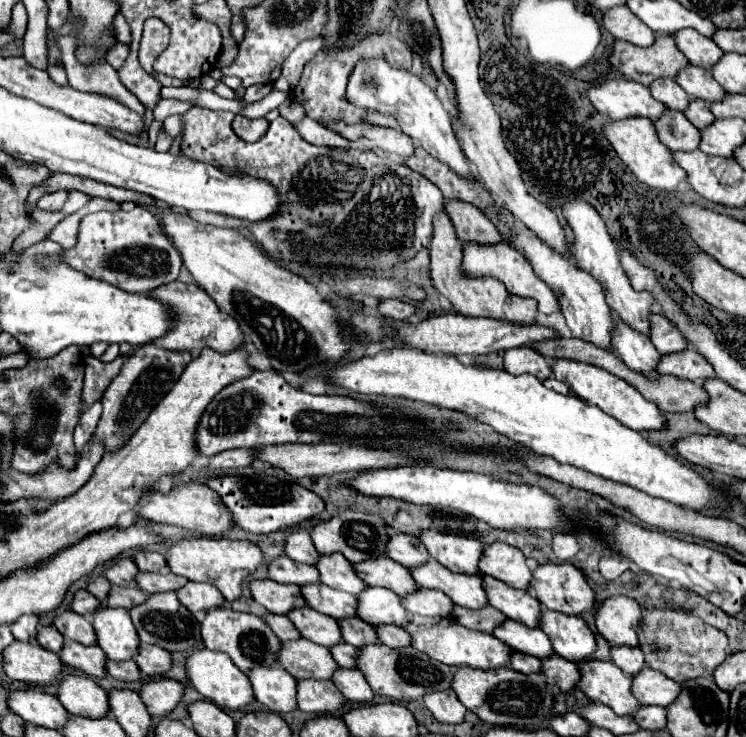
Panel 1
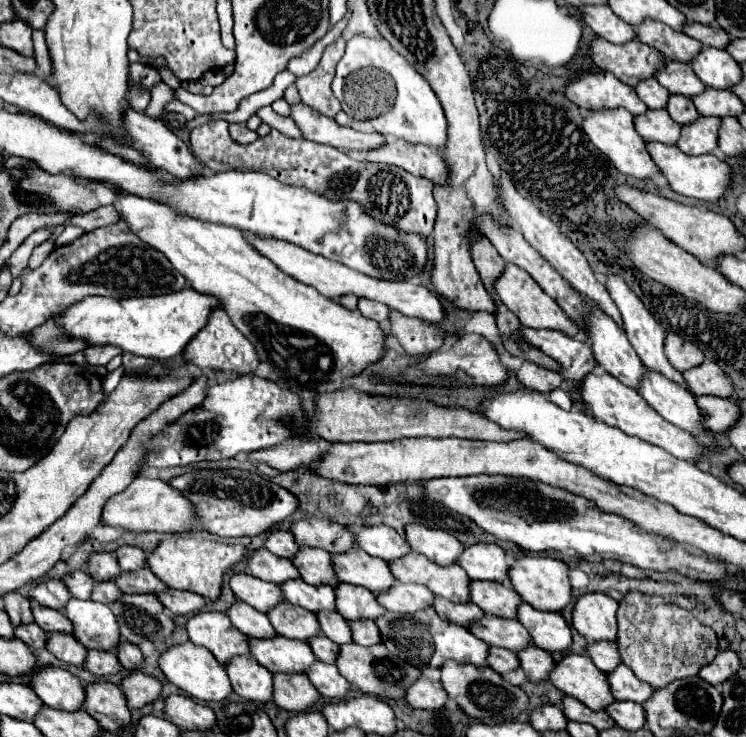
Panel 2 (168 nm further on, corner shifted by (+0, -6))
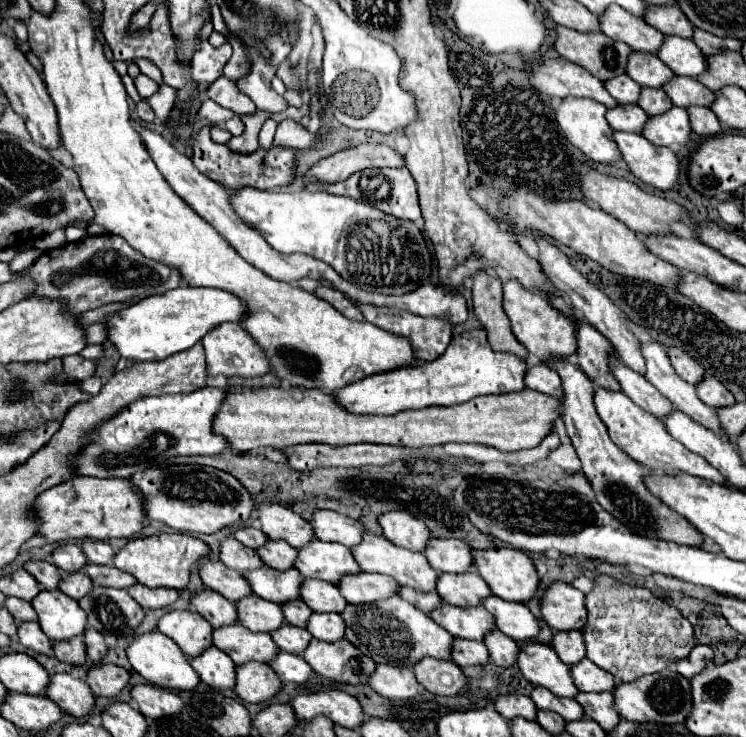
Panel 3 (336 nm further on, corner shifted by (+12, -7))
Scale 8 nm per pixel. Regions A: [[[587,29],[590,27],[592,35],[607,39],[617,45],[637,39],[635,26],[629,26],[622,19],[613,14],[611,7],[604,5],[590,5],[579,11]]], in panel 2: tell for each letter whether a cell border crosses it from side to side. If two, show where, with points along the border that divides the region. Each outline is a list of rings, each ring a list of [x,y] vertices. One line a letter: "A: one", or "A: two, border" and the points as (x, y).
A: one

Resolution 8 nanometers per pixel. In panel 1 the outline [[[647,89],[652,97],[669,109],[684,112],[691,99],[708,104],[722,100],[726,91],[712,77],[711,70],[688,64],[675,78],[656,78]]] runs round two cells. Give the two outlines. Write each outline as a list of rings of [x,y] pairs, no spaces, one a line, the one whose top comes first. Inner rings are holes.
[[[688,64],[676,74],[675,81],[691,99],[699,99],[708,104],[722,100],[726,91],[712,77],[711,70]]]
[[[656,78],[647,89],[656,101],[675,111],[684,112],[691,101],[684,89],[676,84],[675,78]]]

